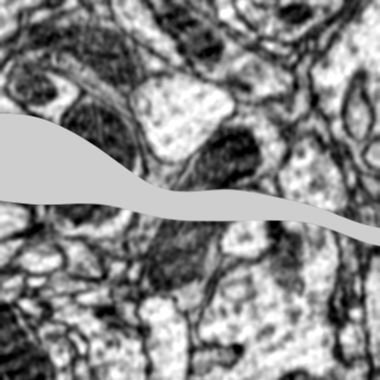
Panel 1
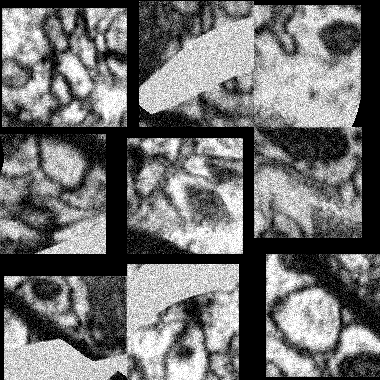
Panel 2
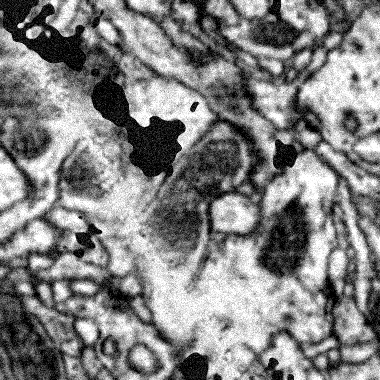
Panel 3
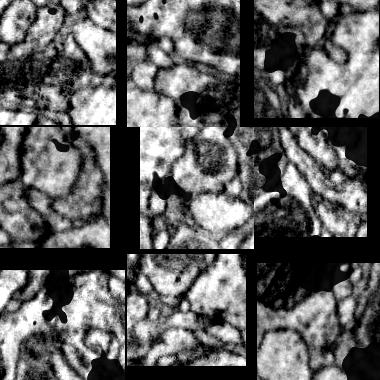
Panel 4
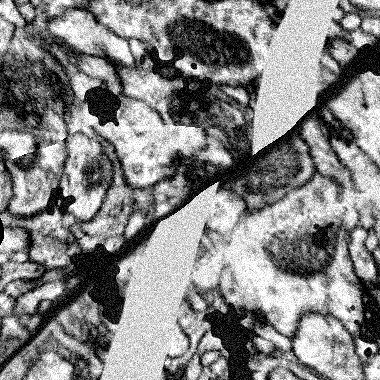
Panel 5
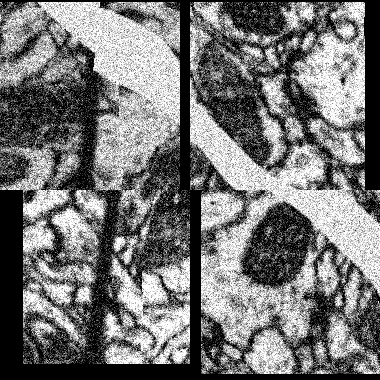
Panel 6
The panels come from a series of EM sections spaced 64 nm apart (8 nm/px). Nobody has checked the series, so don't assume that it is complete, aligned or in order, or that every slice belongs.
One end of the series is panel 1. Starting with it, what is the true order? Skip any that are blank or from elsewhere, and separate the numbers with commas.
1, 3, 6, 5, 4, 2

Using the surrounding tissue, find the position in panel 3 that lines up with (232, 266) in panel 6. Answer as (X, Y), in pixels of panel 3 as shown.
(240, 267)

